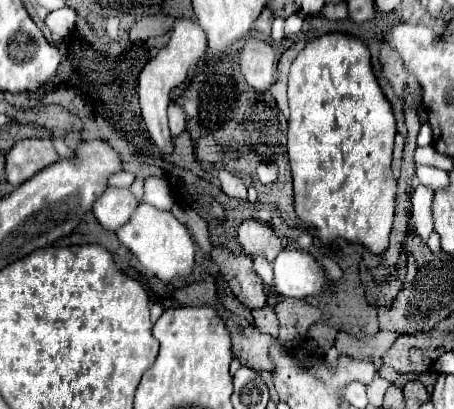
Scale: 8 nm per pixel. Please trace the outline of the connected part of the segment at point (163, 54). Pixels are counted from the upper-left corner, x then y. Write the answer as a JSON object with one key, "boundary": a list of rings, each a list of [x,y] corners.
{"boundary":[[[174,26],[168,46],[162,48],[160,54],[146,64],[146,68],[138,78],[140,108],[142,108],[142,120],[146,124],[146,132],[152,144],[156,146],[156,150],[166,156],[174,152],[174,142],[166,118],[166,108],[170,104],[170,90],[188,78],[190,68],[204,56],[204,52],[206,52],[206,36],[204,32],[200,32],[200,26]]]}

